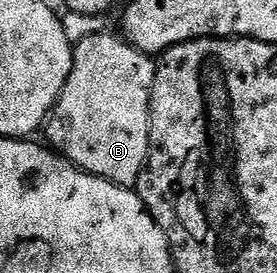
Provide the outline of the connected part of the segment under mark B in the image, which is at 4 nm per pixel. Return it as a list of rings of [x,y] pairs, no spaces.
[[[98,32],[74,44],[72,74],[44,125],[49,147],[90,176],[133,189],[150,157],[150,91],[156,64],[121,35]]]

